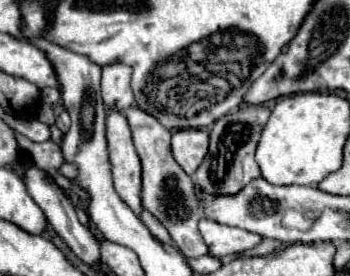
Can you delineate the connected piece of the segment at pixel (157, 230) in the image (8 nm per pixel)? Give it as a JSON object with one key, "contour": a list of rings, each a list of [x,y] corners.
{"contour":[[[146,209],[142,211],[142,219],[144,219],[144,223],[148,225],[148,229],[152,231],[152,235],[156,237],[156,239],[160,239],[162,243],[166,243],[166,245],[172,245],[174,247],[174,243],[172,243],[172,239],[170,239],[170,235],[168,235],[168,231],[164,229],[164,225],[160,223],[160,221],[156,221]]]}

